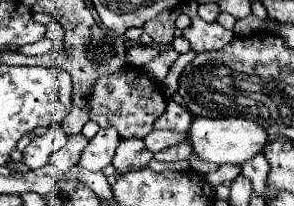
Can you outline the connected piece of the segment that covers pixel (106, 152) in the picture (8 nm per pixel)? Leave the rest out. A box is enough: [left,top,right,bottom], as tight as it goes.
[79,129,121,171]

